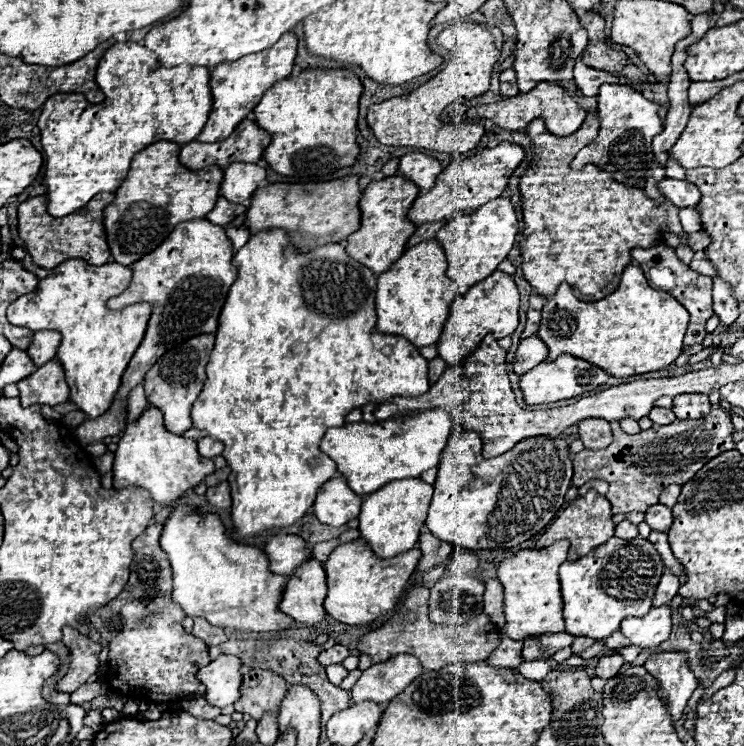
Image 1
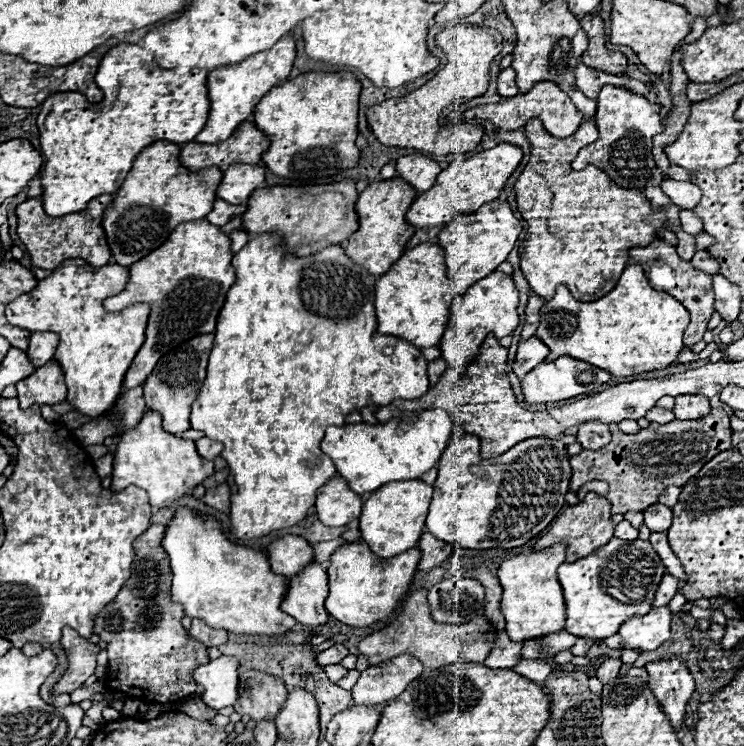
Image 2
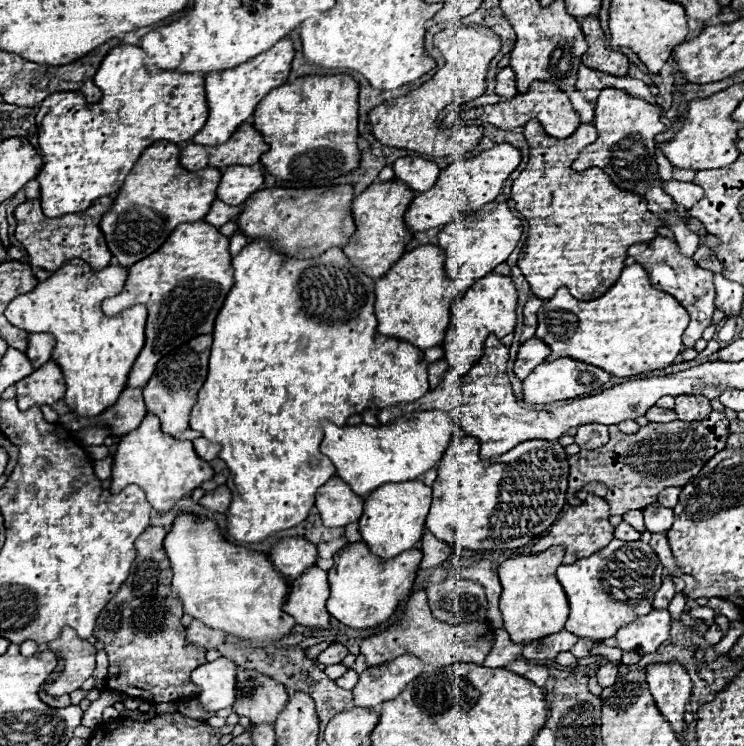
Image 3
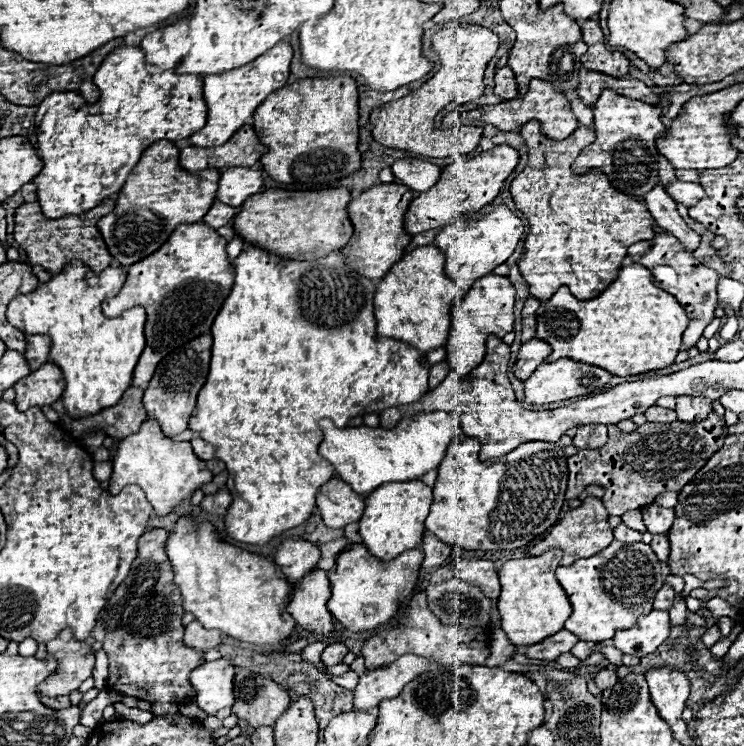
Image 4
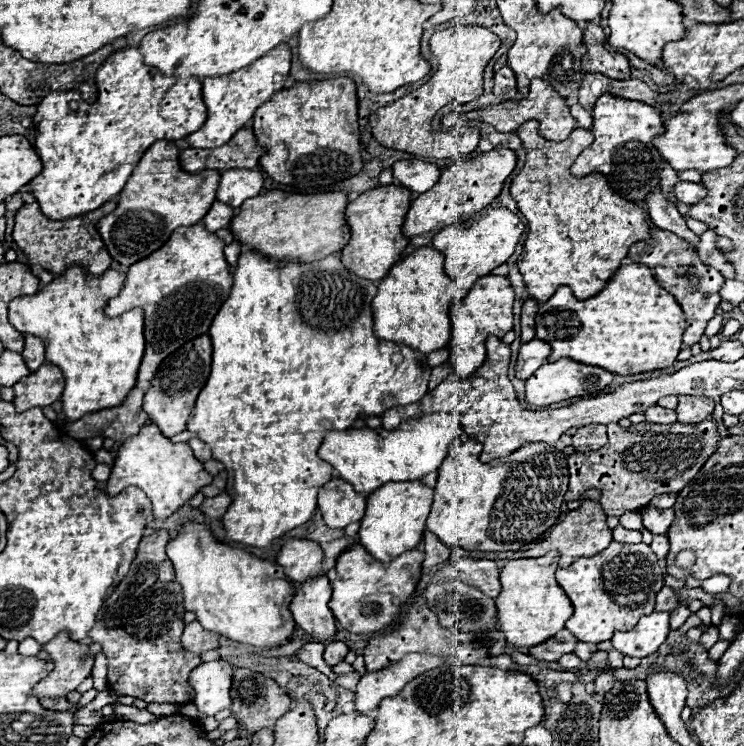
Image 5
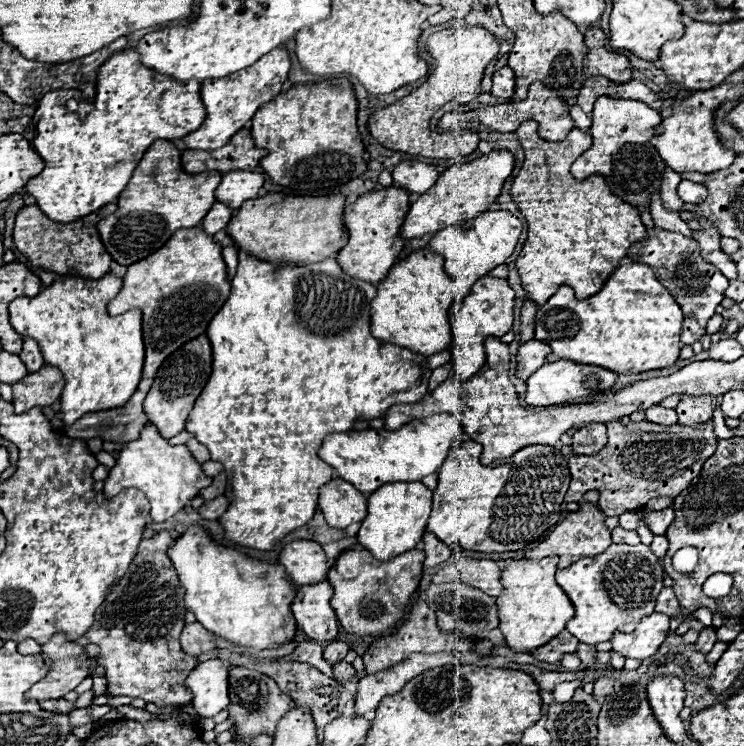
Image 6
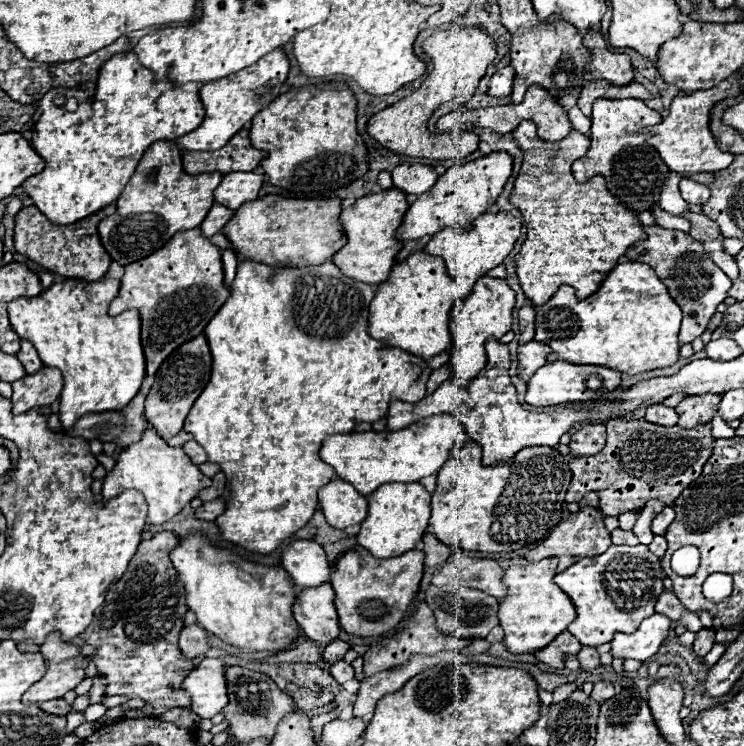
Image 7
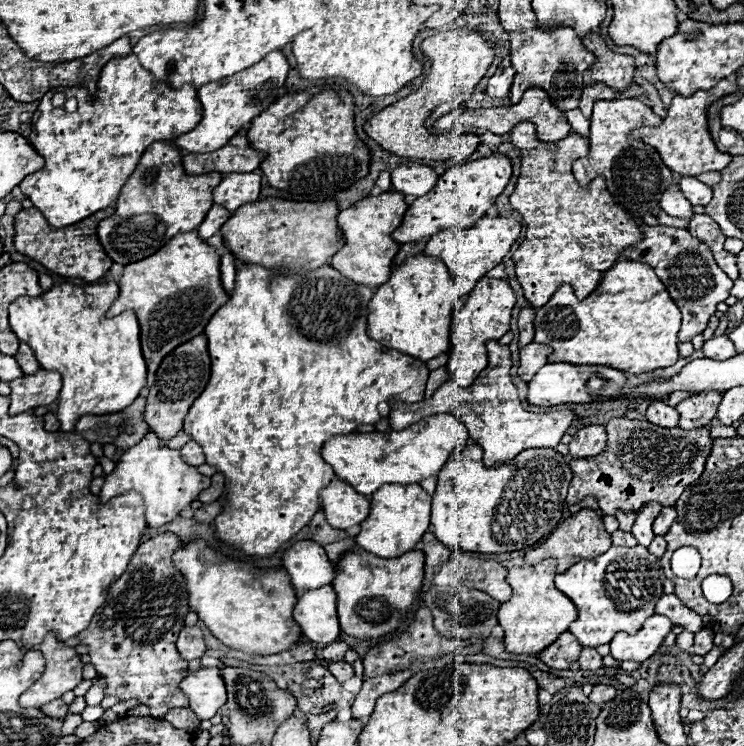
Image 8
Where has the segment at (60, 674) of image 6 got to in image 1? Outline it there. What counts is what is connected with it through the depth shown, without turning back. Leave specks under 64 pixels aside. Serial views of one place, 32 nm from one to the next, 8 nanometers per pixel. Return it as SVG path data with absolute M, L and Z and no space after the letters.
M66 626L62 632L64 632L62 642L70 650L72 662L70 662L68 674L58 682L56 690L70 694L70 692L78 690L82 684L86 684L92 674L96 674L98 654L100 654L102 646L100 646L100 642L94 642L88 636L80 634L76 628Z

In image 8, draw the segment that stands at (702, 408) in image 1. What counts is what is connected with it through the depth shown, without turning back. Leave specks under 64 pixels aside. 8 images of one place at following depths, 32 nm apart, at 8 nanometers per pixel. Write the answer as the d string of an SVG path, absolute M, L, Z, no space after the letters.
M704 392L704 394L696 394L682 400L676 406L680 414L678 426L684 430L694 430L694 428L710 424L710 420L716 416L720 400L722 400L720 392Z

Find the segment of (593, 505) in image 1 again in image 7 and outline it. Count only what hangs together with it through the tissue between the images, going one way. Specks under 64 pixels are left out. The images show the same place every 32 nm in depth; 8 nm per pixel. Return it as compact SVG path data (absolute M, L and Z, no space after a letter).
M582 506L578 512L570 514L566 520L562 520L558 526L554 526L554 530L548 534L548 538L544 542L540 542L534 550L528 550L526 560L538 562L542 558L556 556L560 560L558 570L566 570L568 566L572 566L574 562L578 562L582 558L592 558L592 556L606 552L612 542L610 542L610 532L604 528L604 518L606 516L598 508Z

